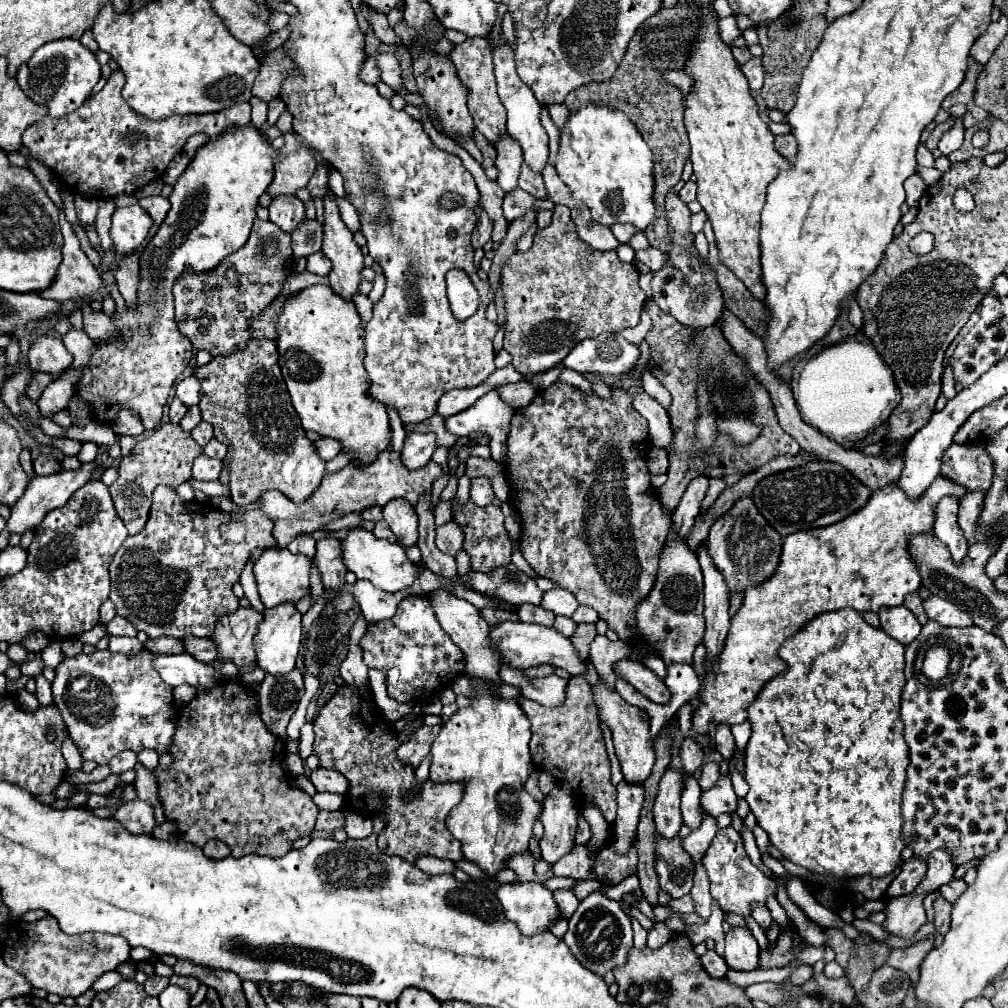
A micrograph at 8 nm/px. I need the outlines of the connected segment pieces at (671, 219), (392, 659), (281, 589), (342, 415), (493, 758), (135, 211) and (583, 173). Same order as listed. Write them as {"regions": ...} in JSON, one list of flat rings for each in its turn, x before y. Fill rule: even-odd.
{"regions":[[[672,190,666,194,666,218,670,226,670,252,666,254,668,258,664,268,654,272,654,278,650,282,654,292,652,300,660,306,662,312,670,314,680,324,692,330,714,326,724,310,722,290,718,286,714,268,694,254,694,232,690,230,690,210]],[[406,596,392,620,368,626,360,640,362,660,368,668,386,674,388,696,400,704,412,700,430,700,450,688,454,678,464,674,464,654,440,628,430,602,424,596]],[[268,548,254,564,254,576,260,592,260,600,266,608,278,604,296,604,302,598,310,596,310,568,312,558,304,554,292,554,288,548]],[[316,284,292,294,276,320,276,346,282,376,286,380,292,406,302,420,302,428,316,432,326,438,336,438,342,442,342,450,360,464,368,464,376,458,380,450,388,448,390,424,386,406,370,396,370,380,364,370,364,328,354,302,342,300,330,290,330,286]],[[470,678,474,696,470,696,470,706,460,708,452,714,448,722,442,724,438,738,432,744,432,762,430,762,430,780,436,784,442,782,466,782,462,802,450,810,446,818,446,828,456,840,462,842,464,858,478,864,486,874,496,874,504,868,504,860,516,852,526,852,532,836,532,824,540,816,540,804,524,792,524,784,532,774,532,758,528,752,530,742,530,724,520,708,522,692,510,684,492,684,492,680]],[[138,204,128,208,116,208,116,212,112,214,112,228,110,228,114,252,124,256,136,250,148,236,150,226,152,218]],[[586,104,578,112,572,112,560,134,560,152,554,166,560,180,572,190,572,196,590,208,596,222,604,226,612,226,616,222,632,224,638,232,646,232,646,228,656,222,652,150,624,112,594,104]]]}

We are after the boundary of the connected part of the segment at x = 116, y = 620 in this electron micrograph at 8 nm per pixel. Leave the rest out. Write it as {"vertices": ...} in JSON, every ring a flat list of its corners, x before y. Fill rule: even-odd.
{"vertices":[[114,616,110,620,110,624,106,626,106,630,108,630,110,636,136,636,138,634,136,628,122,616]]}

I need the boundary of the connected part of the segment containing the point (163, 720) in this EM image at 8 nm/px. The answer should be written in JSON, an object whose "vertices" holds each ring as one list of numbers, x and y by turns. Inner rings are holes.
{"vertices":[[96,650,90,656,66,656,58,664,52,682,54,704,84,760,108,764,112,756,124,750,138,754,144,748,156,752,168,748,174,736,174,720,170,712,170,702,174,700,172,686,162,682,150,662,152,656,146,654,146,650,130,656],[80,678,86,678,88,686]]}

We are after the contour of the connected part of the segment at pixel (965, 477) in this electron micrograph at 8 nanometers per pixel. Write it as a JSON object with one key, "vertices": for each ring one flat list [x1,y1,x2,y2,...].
{"vertices":[[952,444,944,452,940,474,962,484,968,490,980,490,986,494,992,484,994,464,992,458,988,458,984,446]]}

